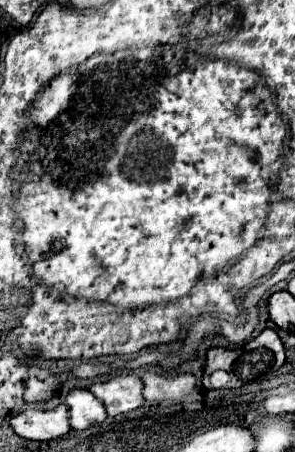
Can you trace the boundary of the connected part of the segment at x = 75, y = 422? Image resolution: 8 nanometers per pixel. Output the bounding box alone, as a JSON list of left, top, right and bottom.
[66,389,108,431]

